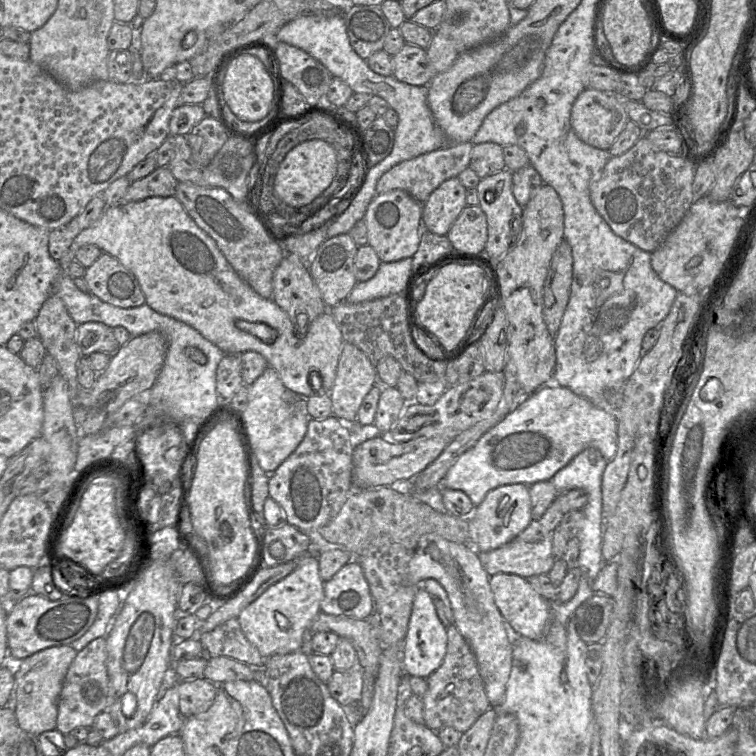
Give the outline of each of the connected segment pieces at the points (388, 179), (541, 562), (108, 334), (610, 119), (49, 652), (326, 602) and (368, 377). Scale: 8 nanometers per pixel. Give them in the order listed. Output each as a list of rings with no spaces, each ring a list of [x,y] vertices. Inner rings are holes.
[[[471,142],[449,144],[438,150],[401,162],[384,173],[377,182],[376,193],[403,190],[419,203],[424,203],[430,194],[444,181],[458,177],[470,165],[473,144]]]
[[[532,520],[528,527],[507,544],[491,551],[478,553],[484,570],[490,575],[498,573],[516,574],[530,578],[548,574],[554,564],[552,533],[539,520]]]
[[[86,322],[77,326],[76,343],[82,357],[94,352],[114,354],[120,347],[113,328],[100,322]]]
[[[586,88],[571,110],[571,126],[586,144],[608,150],[624,129],[628,115],[614,93]]]
[[[62,645],[45,648],[19,662],[10,662],[13,664],[14,675],[12,708],[21,731],[38,736],[56,729],[59,695],[68,668],[76,655],[77,651],[70,645]]]
[[[352,559],[331,579],[324,582],[320,611],[355,619],[369,619],[374,614],[374,601],[359,563]]]
[[[344,341],[334,385],[329,394],[332,415],[344,423],[357,422],[359,407],[376,384],[376,369],[368,356],[353,344]]]

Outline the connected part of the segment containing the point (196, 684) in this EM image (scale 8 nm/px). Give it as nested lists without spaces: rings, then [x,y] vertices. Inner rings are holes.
[[[204,678],[178,681],[179,711],[183,719],[206,712],[214,703],[217,685]]]

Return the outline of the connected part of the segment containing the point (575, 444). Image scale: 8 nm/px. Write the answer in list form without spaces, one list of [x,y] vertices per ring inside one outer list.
[[[547,384],[532,393],[514,411],[507,413],[472,448],[464,452],[449,468],[440,482],[440,487],[463,491],[476,507],[490,490],[499,486],[516,483],[530,486],[537,482],[550,481],[560,469],[587,448],[596,448],[607,461],[612,460],[618,447],[617,428],[617,419],[589,399],[558,384]]]

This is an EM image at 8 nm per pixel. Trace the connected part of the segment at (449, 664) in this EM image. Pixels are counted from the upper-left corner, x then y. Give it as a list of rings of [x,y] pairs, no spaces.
[[[453,623],[447,628],[447,650],[443,662],[426,679],[428,688],[422,697],[424,723],[434,732],[439,732],[445,727],[452,727],[464,733],[491,708],[475,655]]]

